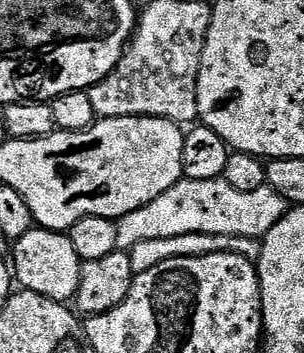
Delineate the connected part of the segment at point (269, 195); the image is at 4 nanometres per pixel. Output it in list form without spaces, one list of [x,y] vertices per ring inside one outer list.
[[[185,178],[178,180],[176,186],[164,190],[160,198],[152,198],[148,206],[140,206],[140,210],[132,210],[132,214],[124,214],[117,220],[118,233],[116,242],[119,249],[129,250],[135,248],[140,242],[148,242],[148,238],[176,238],[176,234],[212,234],[213,236],[253,236],[264,238],[276,222],[286,215],[288,205],[286,199],[276,194],[269,186],[260,190],[252,190],[252,194],[243,194],[228,186],[224,179],[196,182]]]

